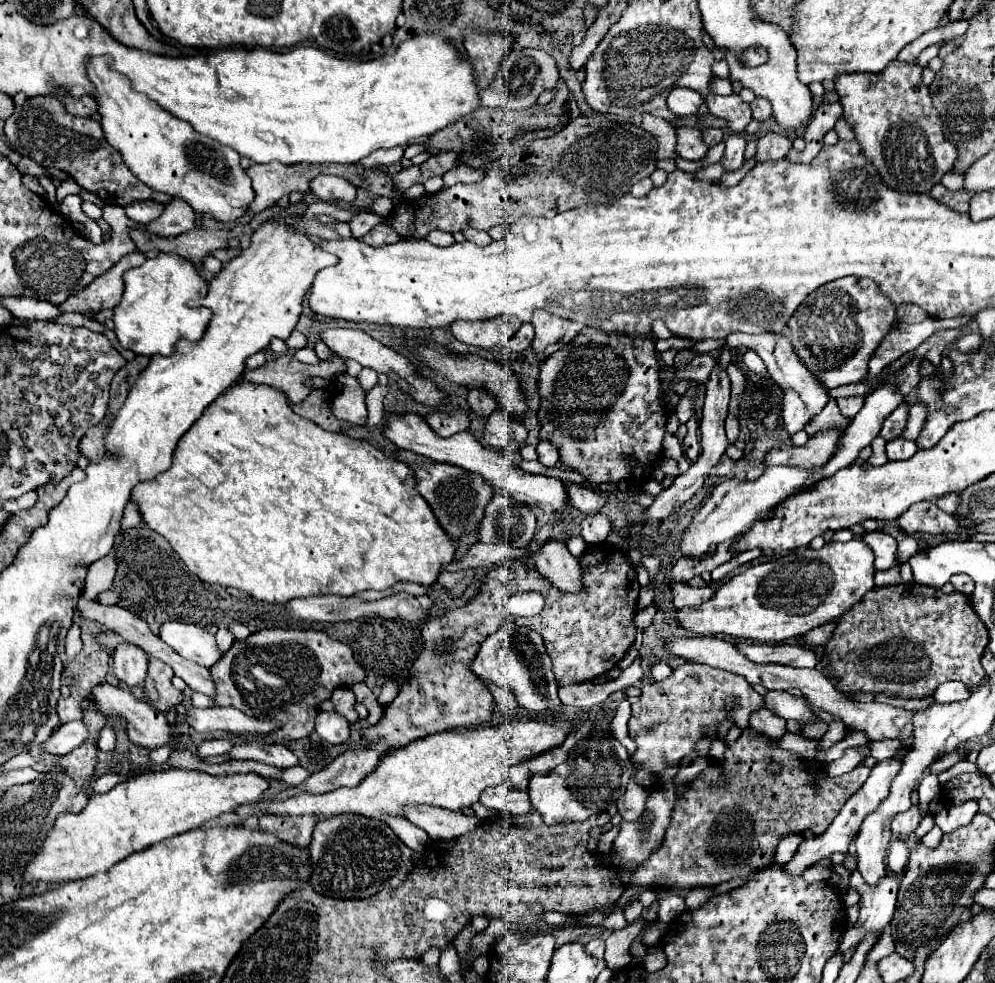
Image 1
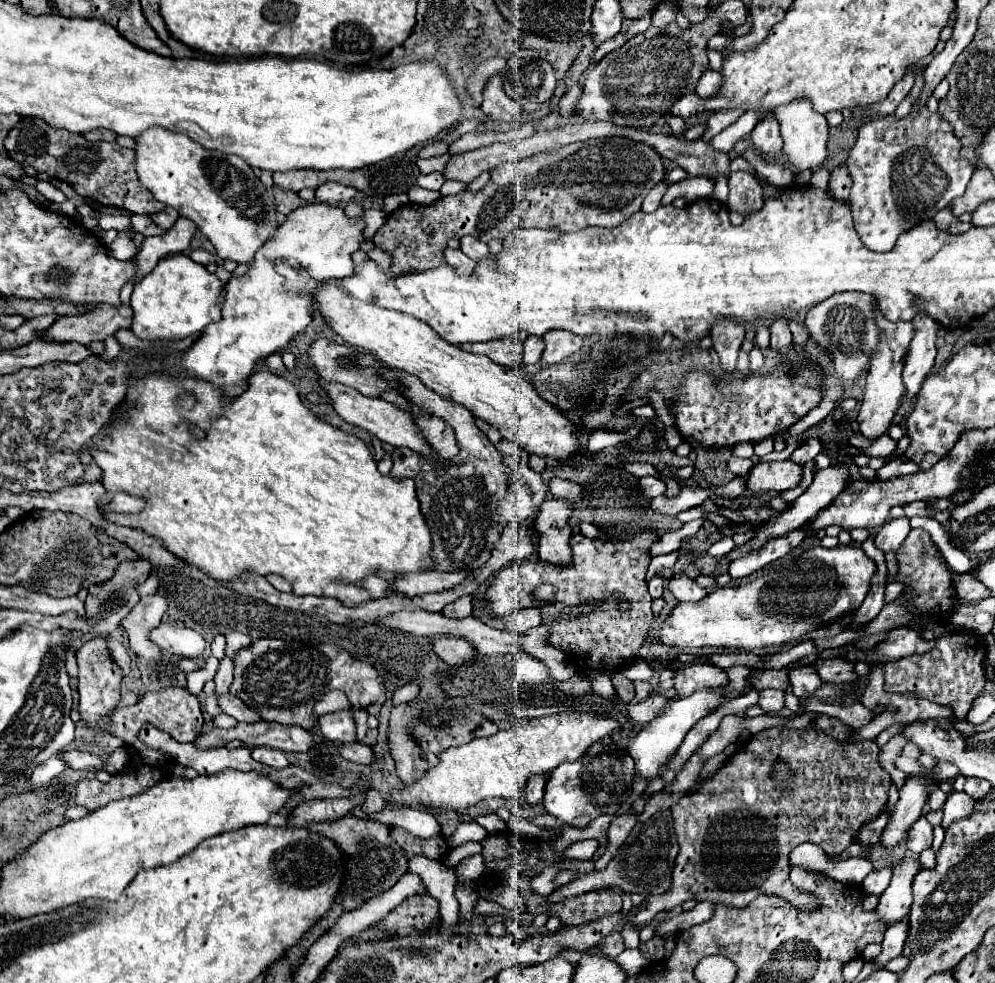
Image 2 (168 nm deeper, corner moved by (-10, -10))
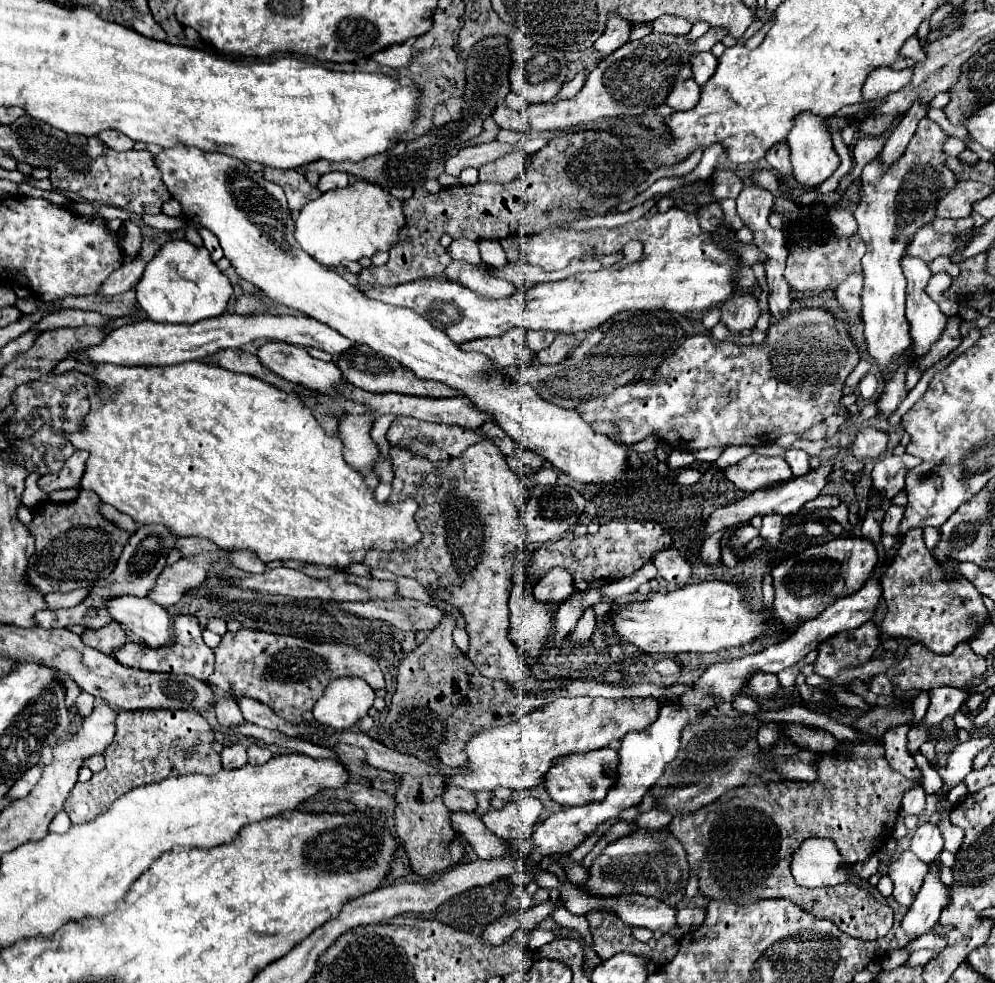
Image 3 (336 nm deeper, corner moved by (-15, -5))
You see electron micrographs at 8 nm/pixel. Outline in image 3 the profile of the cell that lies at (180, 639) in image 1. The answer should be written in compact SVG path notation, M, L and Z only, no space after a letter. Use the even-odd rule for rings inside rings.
M119 596L107 602L107 610L111 618L133 634L137 634L147 646L165 646L173 642L171 618L165 608L151 602L149 598L137 596Z

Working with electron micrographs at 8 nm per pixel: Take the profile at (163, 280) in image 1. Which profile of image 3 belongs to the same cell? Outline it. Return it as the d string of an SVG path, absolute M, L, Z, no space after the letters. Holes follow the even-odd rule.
M187 240L165 242L147 264L147 270L135 288L139 306L147 312L149 320L171 324L193 324L221 316L233 296L229 278L215 266L207 248L197 248Z

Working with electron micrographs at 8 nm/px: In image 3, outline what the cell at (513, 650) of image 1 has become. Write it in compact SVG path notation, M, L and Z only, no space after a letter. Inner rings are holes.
M561 566L555 570L549 570L533 588L535 598L539 600L561 600L563 596L571 596L575 588L571 586L571 574L563 570Z

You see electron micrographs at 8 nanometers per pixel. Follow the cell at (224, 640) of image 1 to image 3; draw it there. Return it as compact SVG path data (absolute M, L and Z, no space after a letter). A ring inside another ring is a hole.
M219 698L215 702L215 714L217 714L217 722L221 728L231 730L233 726L241 726L245 722L237 702L229 700L229 698Z

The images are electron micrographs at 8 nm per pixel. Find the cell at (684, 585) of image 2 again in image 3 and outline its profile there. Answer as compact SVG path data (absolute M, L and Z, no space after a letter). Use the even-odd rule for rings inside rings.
M665 548L651 556L659 576L673 586L685 586L691 578L691 564L679 554L677 548Z

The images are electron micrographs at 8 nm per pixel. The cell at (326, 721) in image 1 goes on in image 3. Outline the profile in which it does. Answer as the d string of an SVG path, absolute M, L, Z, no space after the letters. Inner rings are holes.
M349 676L337 678L313 706L313 716L323 726L347 730L367 714L373 700L375 692L365 680Z

